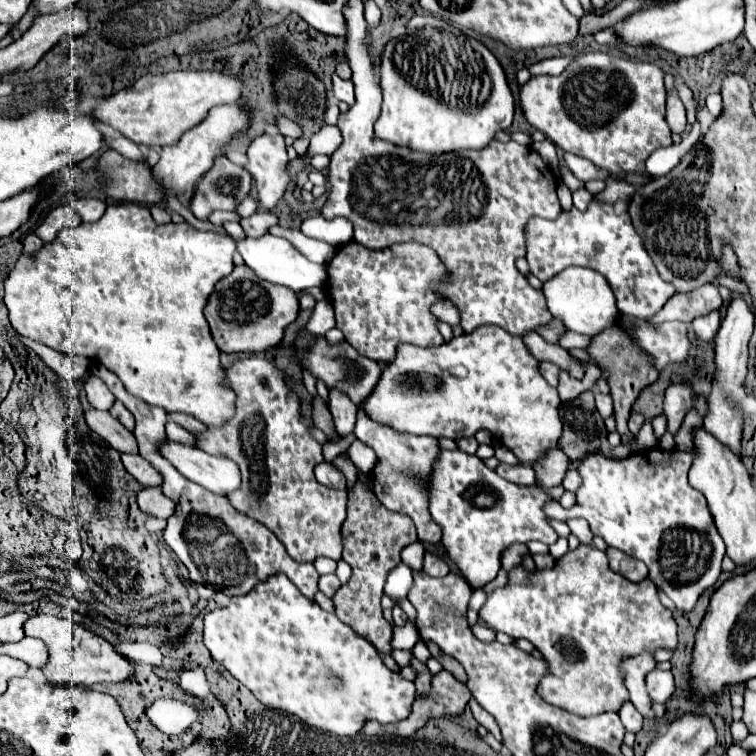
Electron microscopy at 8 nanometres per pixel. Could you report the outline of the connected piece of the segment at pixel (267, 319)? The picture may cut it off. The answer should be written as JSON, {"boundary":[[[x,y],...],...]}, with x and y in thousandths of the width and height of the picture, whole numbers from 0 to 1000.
{"boundary":[[[310,353],[310,358],[291,369],[286,385],[270,409],[280,446],[296,467],[344,467],[365,459],[376,435],[394,419],[394,393],[386,382],[341,369],[331,353]]]}

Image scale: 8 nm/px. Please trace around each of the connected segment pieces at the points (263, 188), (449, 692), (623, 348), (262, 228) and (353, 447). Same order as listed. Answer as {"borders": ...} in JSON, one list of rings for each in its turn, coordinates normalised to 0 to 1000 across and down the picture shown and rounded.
{"borders":[[[[349,176],[328,194],[325,226],[339,239],[339,261],[349,279],[360,279],[373,263],[384,231],[378,229],[378,192],[370,176]]],[[[582,888],[571,893],[571,911],[563,919],[553,919],[548,925],[542,948],[537,948],[529,956],[508,959],[508,967],[516,972],[540,975],[556,962],[561,962],[569,951],[585,948],[585,946],[611,946],[616,930],[622,927],[622,914],[614,903],[601,901],[601,896],[590,888]]],[[[804,433],[794,443],[783,446],[778,467],[794,483],[794,488],[799,491],[799,496],[807,507],[807,520],[810,520],[810,528],[812,528],[812,552],[815,552],[817,573],[823,575],[823,586],[833,589],[836,599],[849,597],[839,586],[839,575],[831,570],[828,557],[831,557],[831,549],[833,549],[833,538],[841,530],[841,525],[847,522],[847,517],[854,509],[865,507],[870,501],[873,491],[865,488],[865,478],[860,478],[860,472],[854,472],[854,467],[849,467],[849,462],[844,462],[844,456],[839,456],[839,451],[833,451],[833,446],[828,446],[828,440],[817,433]]],[[[336,282],[325,290],[317,290],[317,298],[325,308],[325,313],[347,313],[354,308],[354,300],[365,298],[368,287],[360,282]]],[[[471,581],[463,589],[460,602],[463,602],[463,607],[468,610],[468,615],[471,615],[479,626],[484,626],[484,628],[489,628],[489,626],[492,626],[495,612],[497,612],[497,599],[495,599],[487,589],[481,589],[480,585]]]]}

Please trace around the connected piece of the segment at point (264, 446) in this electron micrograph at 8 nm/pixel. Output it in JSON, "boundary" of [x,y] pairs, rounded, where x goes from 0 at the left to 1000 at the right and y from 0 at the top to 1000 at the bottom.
{"boundary":[[[328,472],[312,478],[307,485],[296,488],[302,512],[312,520],[310,552],[294,565],[275,565],[270,573],[257,575],[259,591],[278,599],[294,602],[317,618],[320,642],[310,652],[302,652],[299,660],[328,684],[336,684],[341,692],[352,694],[381,726],[381,734],[397,745],[413,745],[421,737],[437,737],[447,742],[452,737],[452,708],[450,697],[458,687],[458,649],[442,649],[423,642],[415,631],[415,618],[429,610],[426,589],[410,575],[415,560],[405,554],[397,544],[397,525],[378,509],[376,493],[349,472]]]}

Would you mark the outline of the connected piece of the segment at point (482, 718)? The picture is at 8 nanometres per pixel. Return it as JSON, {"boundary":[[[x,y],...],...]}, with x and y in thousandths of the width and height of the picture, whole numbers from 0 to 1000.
{"boundary":[[[624,927],[624,946],[627,946],[627,951],[630,951],[638,962],[643,962],[656,978],[661,978],[661,964],[659,964],[659,959],[653,956],[653,948],[651,948],[643,938],[638,938],[638,935],[632,933],[632,927]]]}

